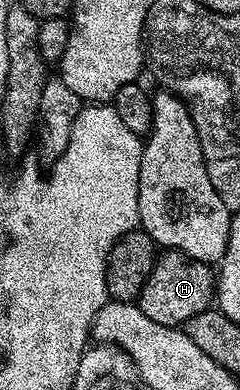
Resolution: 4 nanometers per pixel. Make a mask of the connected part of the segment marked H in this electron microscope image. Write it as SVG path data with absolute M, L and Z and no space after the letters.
M172 250L162 251L139 297L143 314L147 314L151 322L175 328L188 324L195 314L210 311L215 300L215 272L209 268L212 267L204 260L193 260Z

